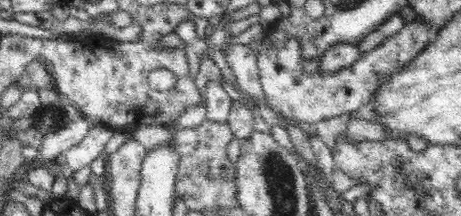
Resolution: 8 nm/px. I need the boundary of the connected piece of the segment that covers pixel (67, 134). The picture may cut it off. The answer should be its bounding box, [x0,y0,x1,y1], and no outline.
[34,114,94,166]

